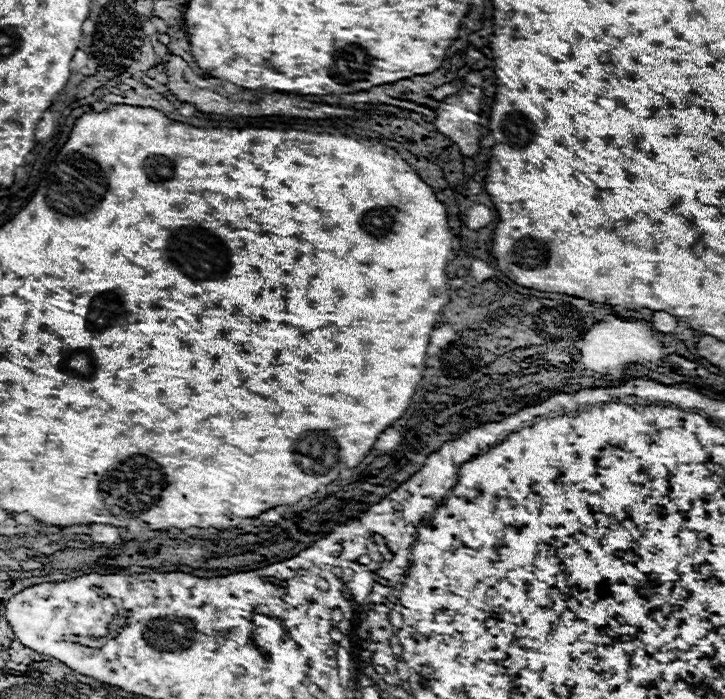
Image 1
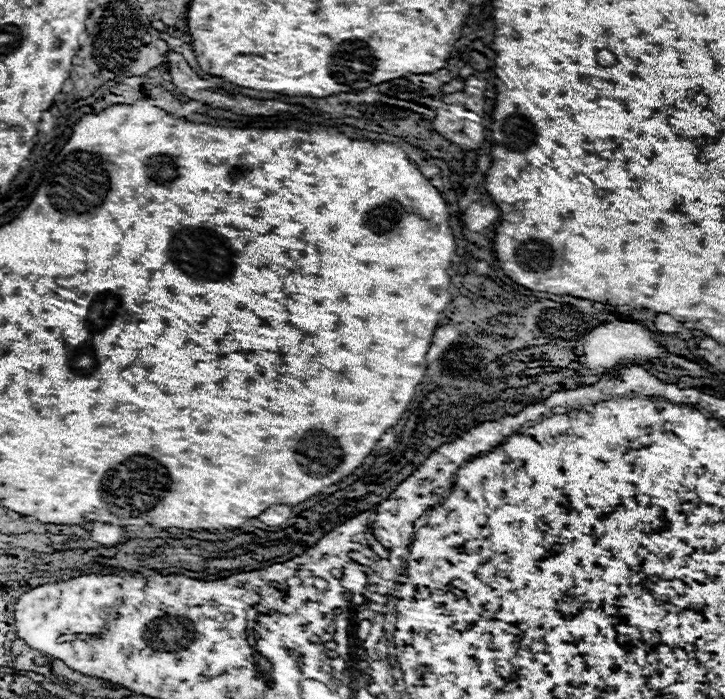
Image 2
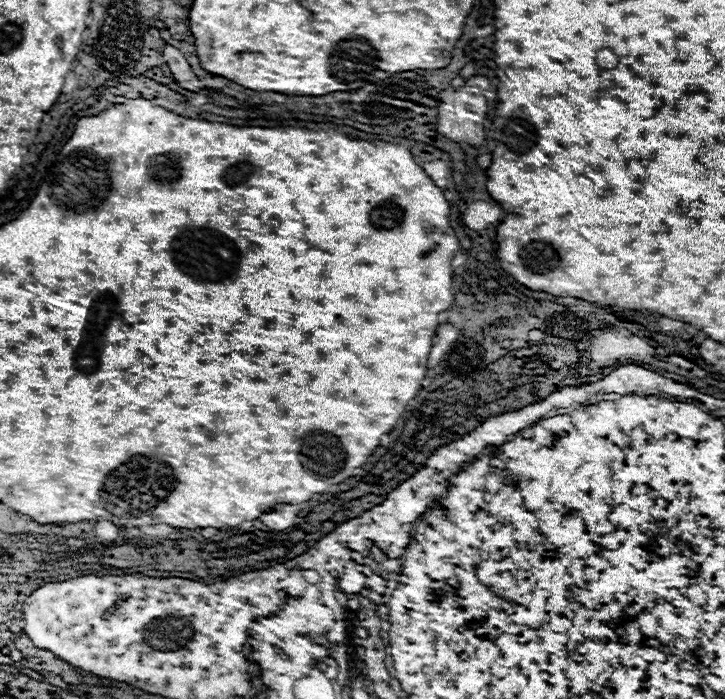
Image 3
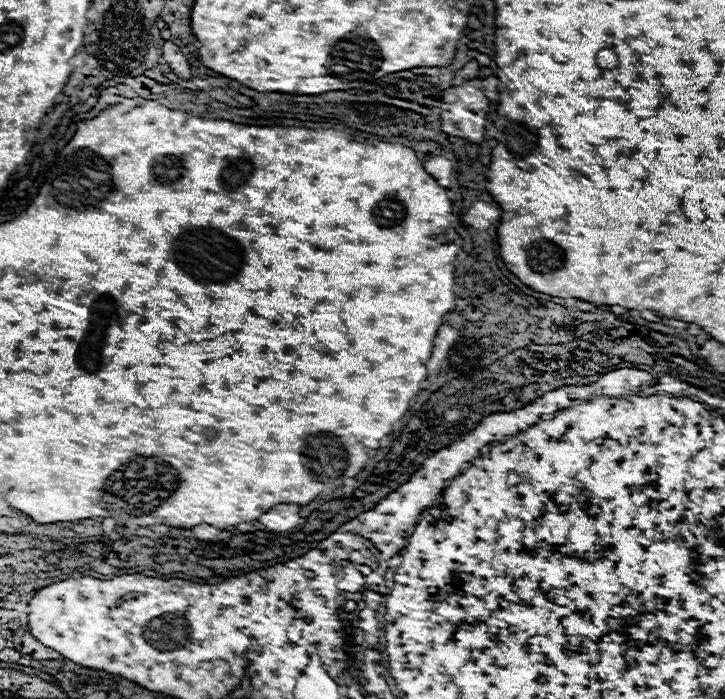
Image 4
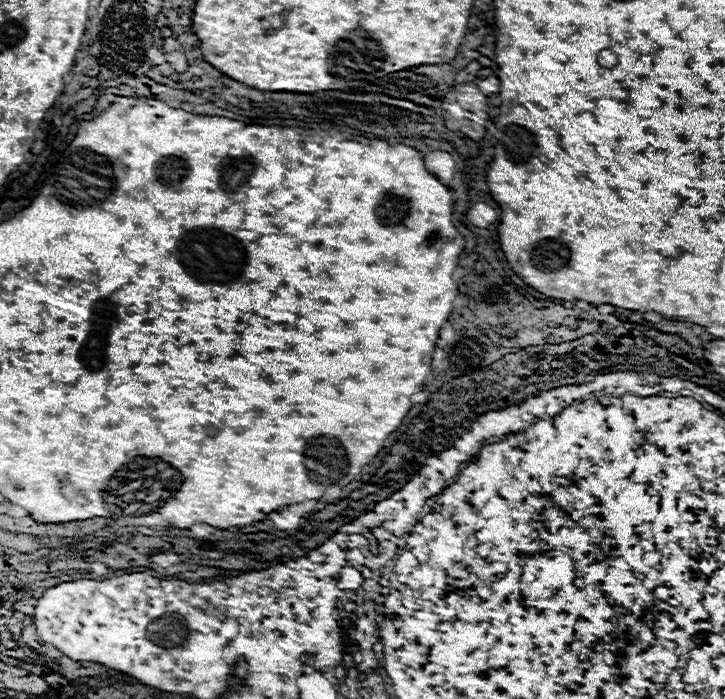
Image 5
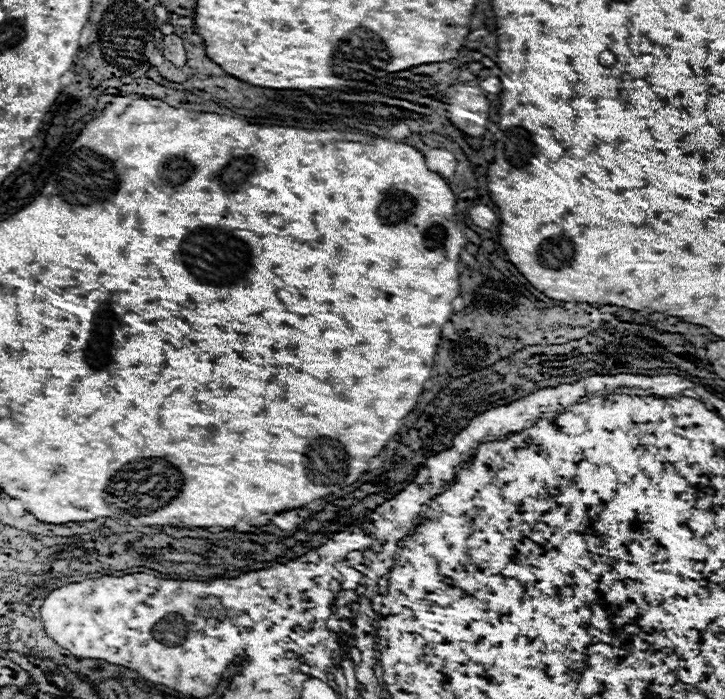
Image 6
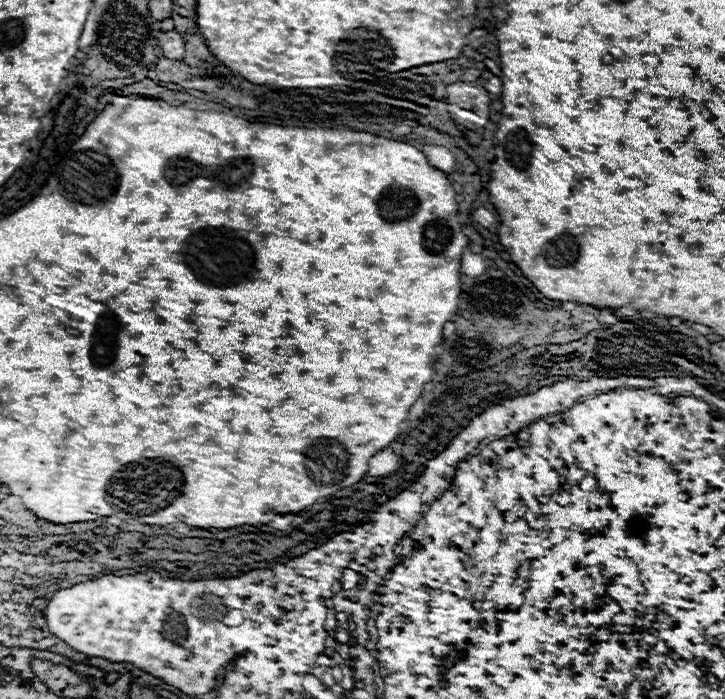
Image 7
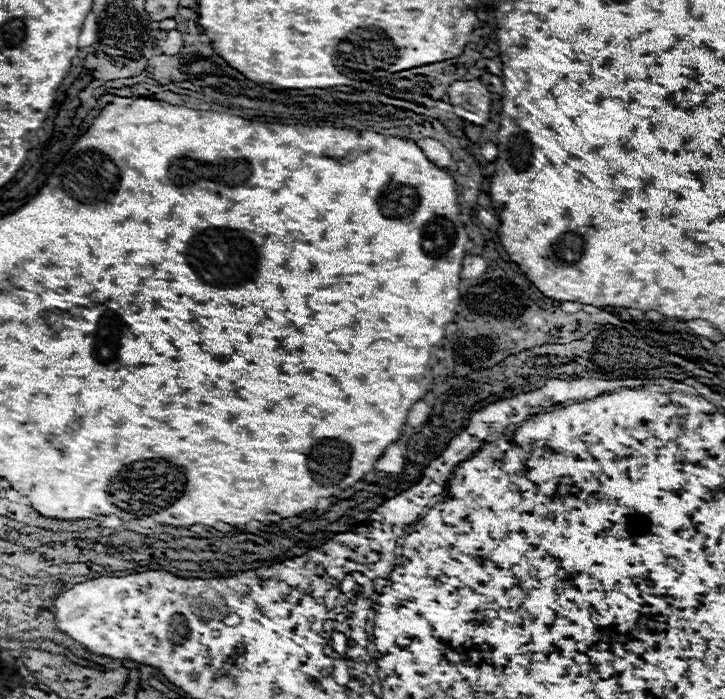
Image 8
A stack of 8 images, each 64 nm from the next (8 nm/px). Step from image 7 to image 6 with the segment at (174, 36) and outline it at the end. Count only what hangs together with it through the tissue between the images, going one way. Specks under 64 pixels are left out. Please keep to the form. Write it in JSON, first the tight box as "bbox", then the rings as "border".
{"bbox":[162,34,186,66],"border":[[[176,34],[164,36],[164,40],[162,40],[162,52],[164,52],[164,58],[168,62],[172,62],[174,66],[184,66],[186,64],[186,50],[182,46],[182,40]]]}

